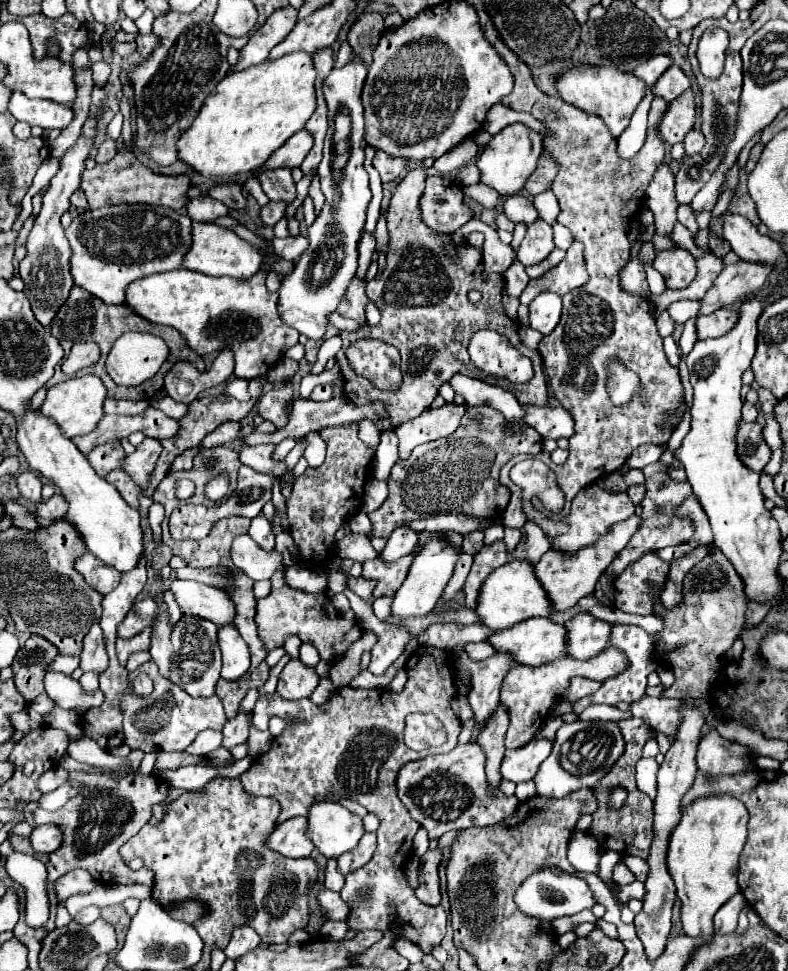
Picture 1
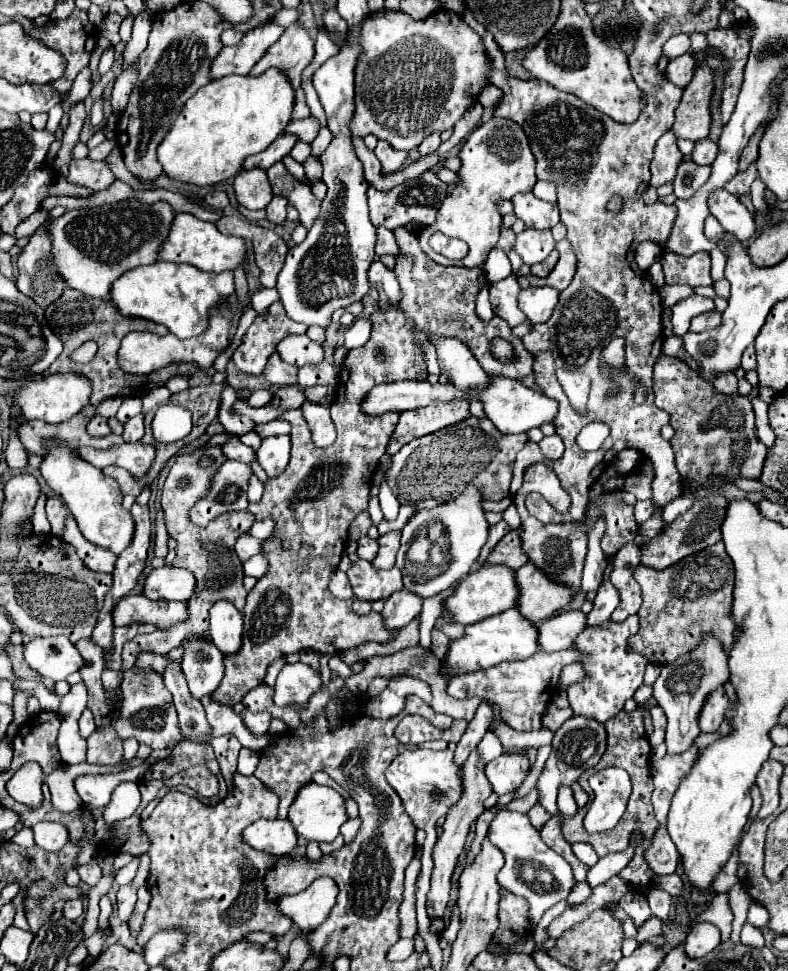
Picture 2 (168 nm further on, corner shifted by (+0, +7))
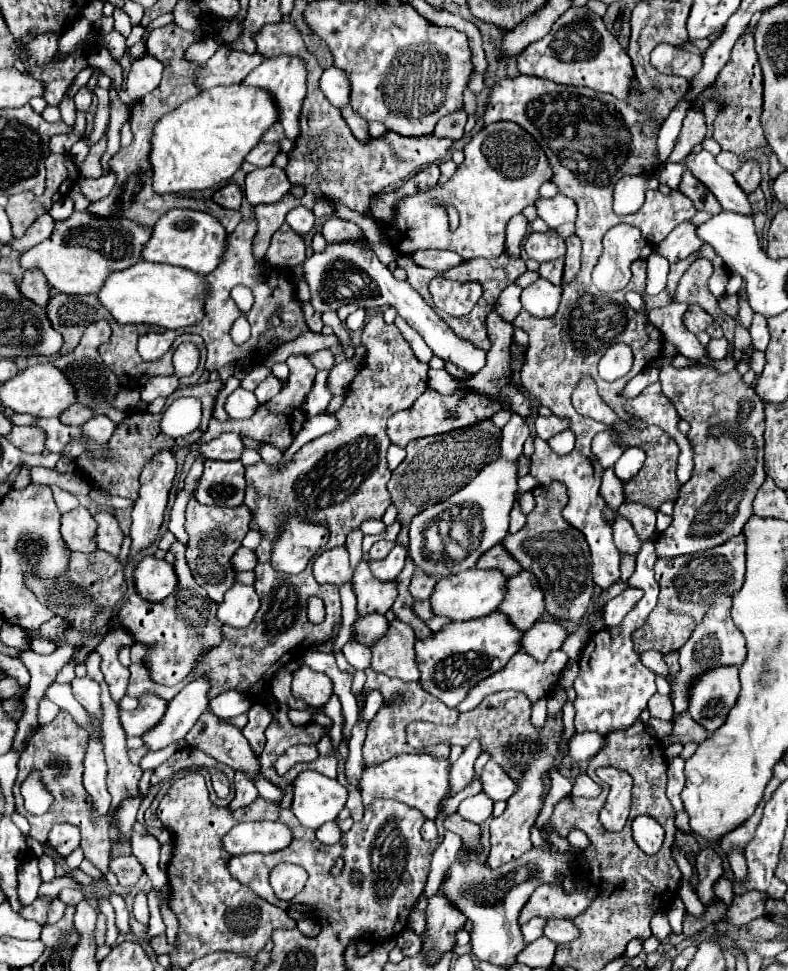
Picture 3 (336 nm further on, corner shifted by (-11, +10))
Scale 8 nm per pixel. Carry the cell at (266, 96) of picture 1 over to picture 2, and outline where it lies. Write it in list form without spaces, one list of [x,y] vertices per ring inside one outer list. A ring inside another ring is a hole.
[[[276,67],[264,71],[258,77],[228,75],[224,79],[216,79],[200,87],[200,91],[196,91],[196,95],[186,101],[172,129],[158,145],[158,161],[162,163],[164,171],[170,177],[184,183],[204,187],[204,185],[216,185],[220,181],[226,181],[242,169],[242,163],[248,155],[264,151],[276,137],[280,137],[286,131],[286,125],[292,121],[294,99],[296,99],[296,93],[290,87],[288,75],[284,75]]]

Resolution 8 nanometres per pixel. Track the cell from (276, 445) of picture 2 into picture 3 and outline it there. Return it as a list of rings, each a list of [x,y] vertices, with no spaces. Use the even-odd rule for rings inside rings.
[[[263,444],[263,446],[259,448],[259,456],[261,456],[263,462],[267,462],[267,464],[275,464],[275,462],[281,460],[283,452],[281,452],[279,448],[273,448],[273,446],[269,446],[269,444]]]

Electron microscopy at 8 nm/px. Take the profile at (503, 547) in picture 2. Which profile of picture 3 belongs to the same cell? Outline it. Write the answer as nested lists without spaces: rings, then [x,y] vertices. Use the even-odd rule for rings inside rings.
[[[501,544],[491,548],[491,552],[485,552],[479,558],[479,564],[475,564],[475,566],[483,568],[483,570],[499,570],[507,578],[511,578],[511,576],[521,572],[521,566],[511,558],[511,554]]]

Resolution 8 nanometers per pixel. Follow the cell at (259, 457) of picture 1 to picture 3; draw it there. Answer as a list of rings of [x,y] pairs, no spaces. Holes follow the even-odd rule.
[[[225,432],[225,434],[213,438],[211,442],[201,444],[197,452],[201,458],[207,458],[207,460],[239,460],[243,448],[245,446],[243,446],[239,434]]]

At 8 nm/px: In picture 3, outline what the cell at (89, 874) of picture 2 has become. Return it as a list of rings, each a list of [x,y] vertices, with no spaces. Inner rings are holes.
[[[121,856],[111,860],[109,868],[117,874],[121,886],[135,886],[139,878],[145,874],[143,864],[135,856]]]

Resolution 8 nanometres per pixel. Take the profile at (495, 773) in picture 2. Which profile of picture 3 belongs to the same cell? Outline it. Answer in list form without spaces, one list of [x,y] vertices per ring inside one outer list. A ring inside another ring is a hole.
[[[487,762],[483,766],[483,774],[479,776],[481,778],[481,786],[483,786],[483,792],[493,800],[507,800],[513,792],[515,792],[515,784],[513,780],[503,772],[503,768],[495,762]]]

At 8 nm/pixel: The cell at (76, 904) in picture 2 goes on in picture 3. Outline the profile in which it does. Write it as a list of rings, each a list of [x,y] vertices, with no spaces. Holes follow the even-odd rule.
[[[65,888],[65,890],[61,890],[59,892],[59,900],[61,902],[65,902],[65,904],[71,904],[71,906],[75,906],[77,902],[81,902],[85,896],[83,896],[83,892],[79,892],[79,890],[73,890],[73,888]]]

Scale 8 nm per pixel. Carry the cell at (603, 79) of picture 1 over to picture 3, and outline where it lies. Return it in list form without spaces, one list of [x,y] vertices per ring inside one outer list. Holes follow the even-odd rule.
[[[569,8],[551,28],[547,36],[527,46],[517,56],[519,74],[531,74],[567,86],[587,86],[597,92],[609,92],[619,100],[629,94],[633,80],[633,66],[627,52],[607,32],[603,20],[587,8]]]

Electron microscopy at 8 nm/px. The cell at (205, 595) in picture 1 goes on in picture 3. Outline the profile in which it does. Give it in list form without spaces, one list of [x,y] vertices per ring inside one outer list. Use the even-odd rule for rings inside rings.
[[[145,556],[133,570],[133,584],[141,598],[149,602],[165,600],[177,588],[173,564]]]

